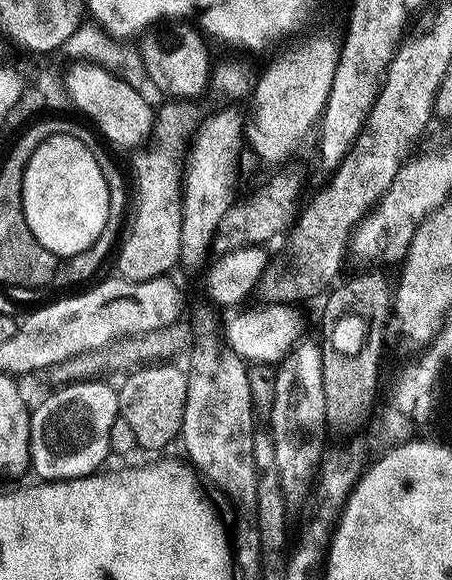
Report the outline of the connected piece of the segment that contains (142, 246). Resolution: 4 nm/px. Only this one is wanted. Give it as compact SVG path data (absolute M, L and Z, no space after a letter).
M177 101L164 103L167 104L160 111L158 108L154 112L150 138L130 152L129 175L133 180L135 216L131 219L131 228L125 231L118 244L117 255L119 253L118 274L134 283L164 278L178 263L181 263L183 253L181 217L184 168L181 164L185 159L183 139L192 138L193 123L191 127L191 111L187 108L190 106Z

